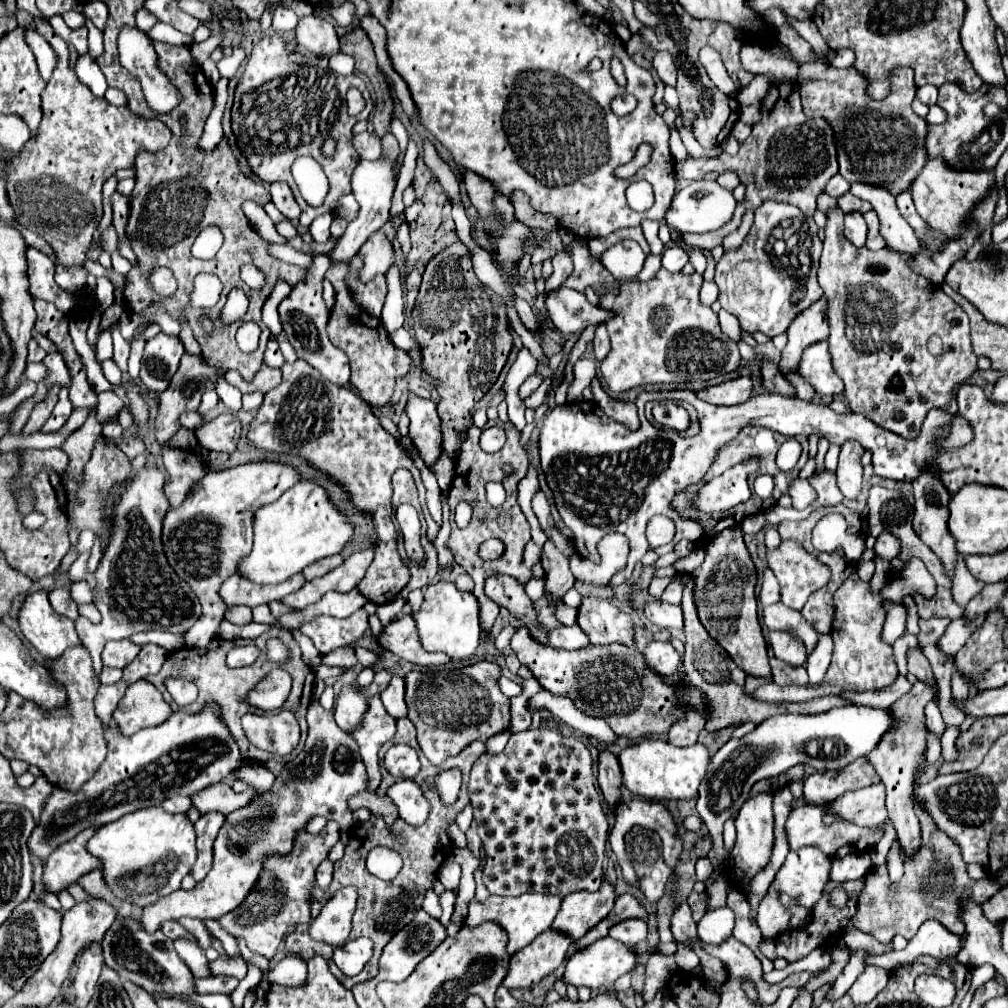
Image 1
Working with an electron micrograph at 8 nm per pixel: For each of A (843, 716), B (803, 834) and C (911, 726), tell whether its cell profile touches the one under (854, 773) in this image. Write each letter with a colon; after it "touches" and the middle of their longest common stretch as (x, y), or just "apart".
A: touches (840, 768)
B: touches (817, 803)
C: touches (873, 768)

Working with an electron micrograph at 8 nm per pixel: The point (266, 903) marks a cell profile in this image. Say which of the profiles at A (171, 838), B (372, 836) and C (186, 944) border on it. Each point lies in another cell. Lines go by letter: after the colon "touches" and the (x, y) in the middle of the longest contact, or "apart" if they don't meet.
A: apart
B: touches (312, 893)
C: apart

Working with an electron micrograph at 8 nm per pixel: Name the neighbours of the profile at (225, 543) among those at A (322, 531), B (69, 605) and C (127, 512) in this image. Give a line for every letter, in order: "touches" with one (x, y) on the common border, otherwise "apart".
A: touches (253, 523)
B: apart
C: touches (177, 573)

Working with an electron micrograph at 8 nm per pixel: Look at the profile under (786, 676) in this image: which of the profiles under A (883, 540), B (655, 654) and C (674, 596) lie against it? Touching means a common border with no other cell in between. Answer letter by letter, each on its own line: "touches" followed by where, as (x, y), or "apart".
A: apart
B: apart
C: apart

